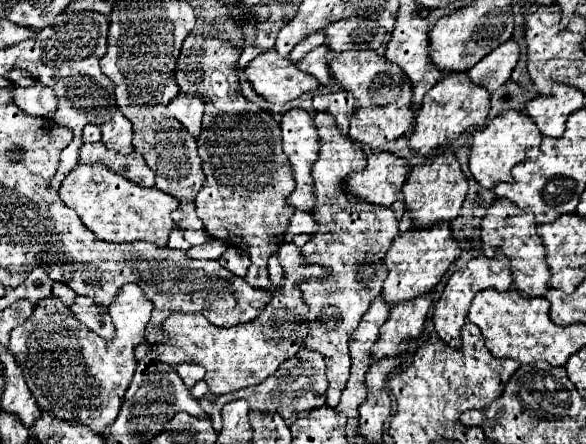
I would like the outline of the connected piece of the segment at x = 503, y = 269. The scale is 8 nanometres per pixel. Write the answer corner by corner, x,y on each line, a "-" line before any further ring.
496,250
496,254
492,258
478,256
478,258
468,260
468,264
462,270
458,270
458,272
454,272
450,276
450,280
448,280
448,284
446,284
440,300
434,306
432,320
434,320
434,328
436,328
438,336
446,344
458,348
462,344
462,340
460,340
460,328
466,322
468,308
470,308
470,302
472,302
474,294
480,292
480,290
486,290
486,288
496,288
498,292
506,292
510,286
512,286
512,276
510,276
508,258
504,258
504,254
500,250

